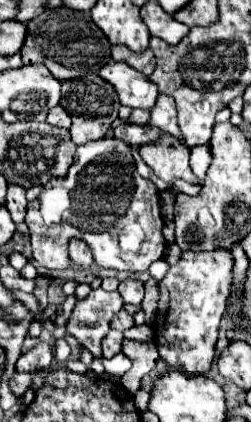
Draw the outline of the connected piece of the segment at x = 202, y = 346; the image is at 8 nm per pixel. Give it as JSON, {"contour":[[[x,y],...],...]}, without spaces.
{"contour":[[[222,248],[212,252],[182,252],[180,260],[170,266],[168,274],[160,282],[158,316],[154,324],[156,346],[168,364],[188,376],[206,374],[210,370],[220,320],[230,296],[232,264],[234,260],[230,250]]]}

